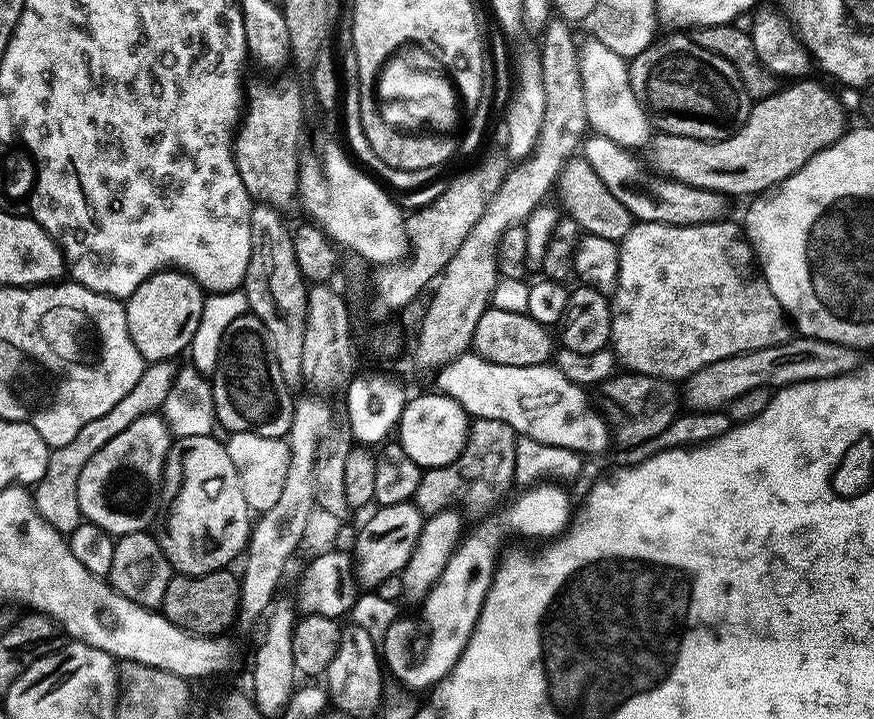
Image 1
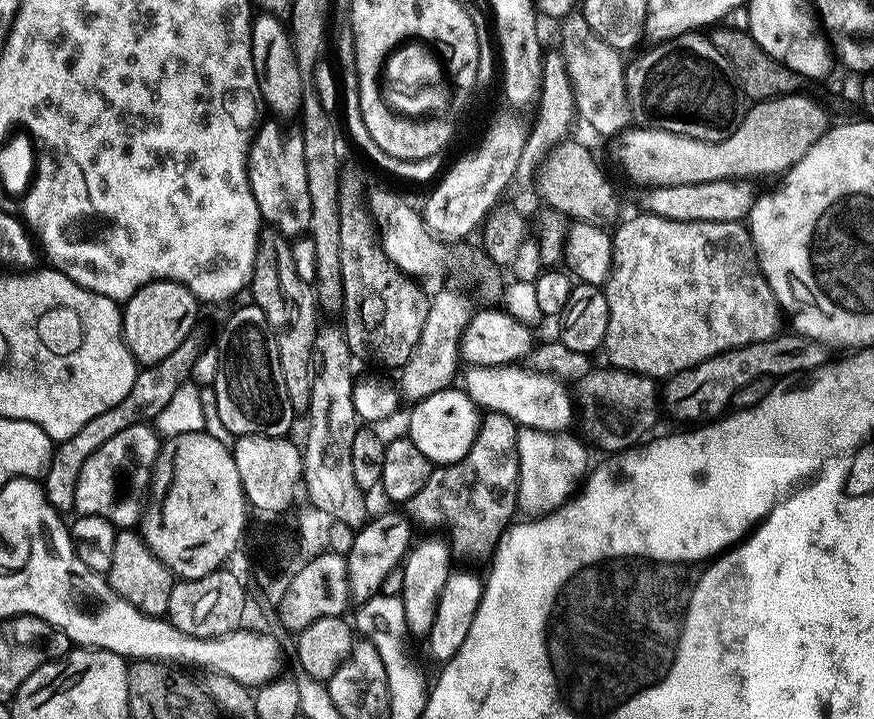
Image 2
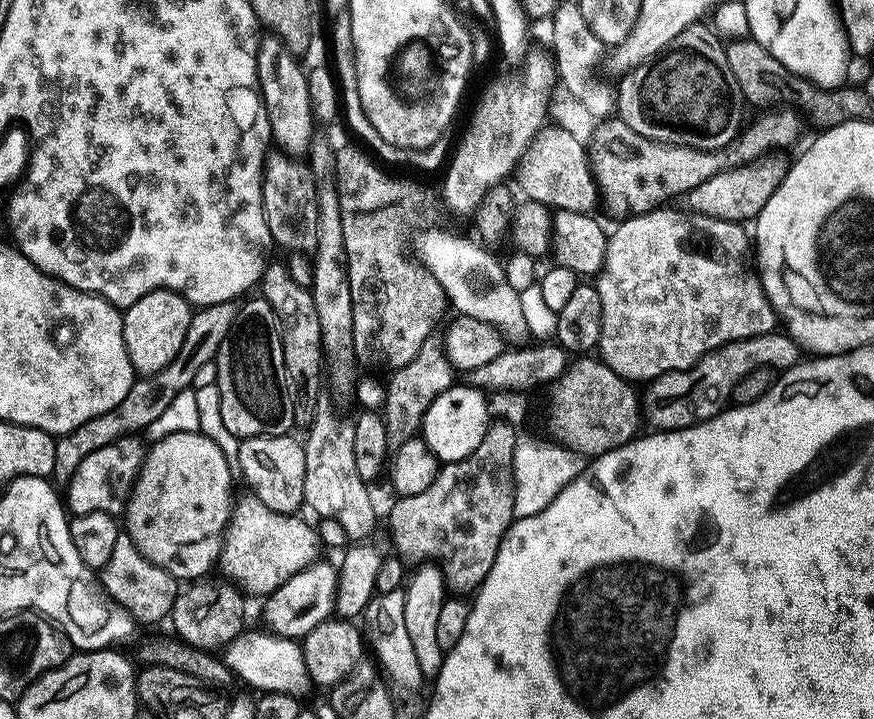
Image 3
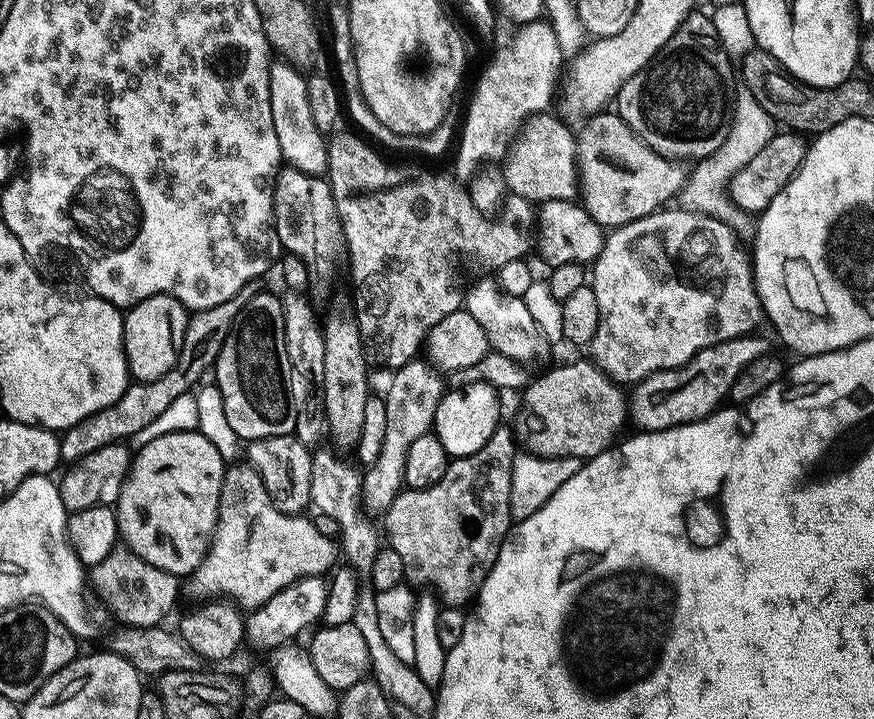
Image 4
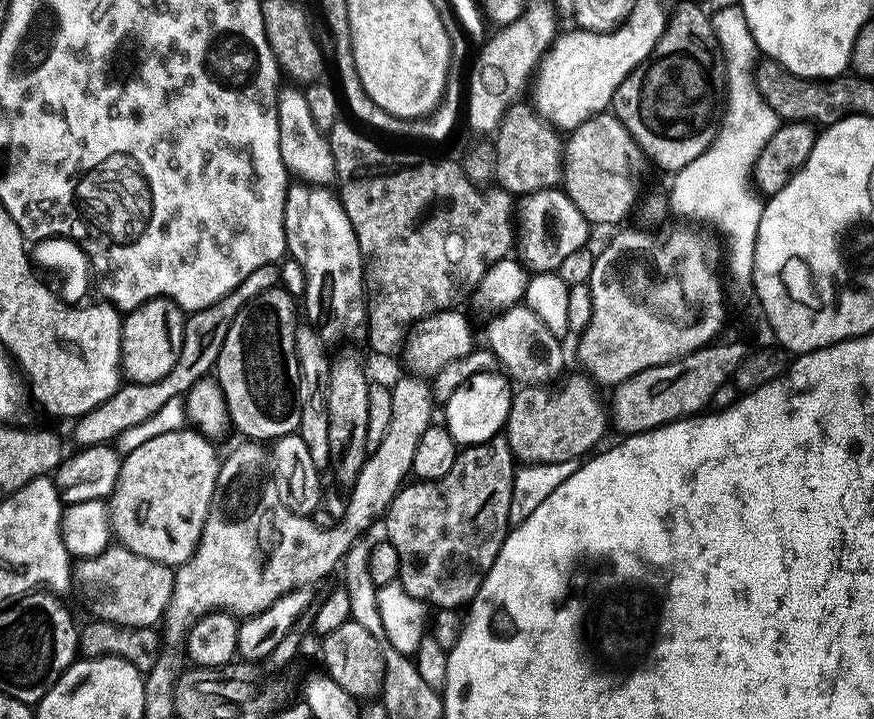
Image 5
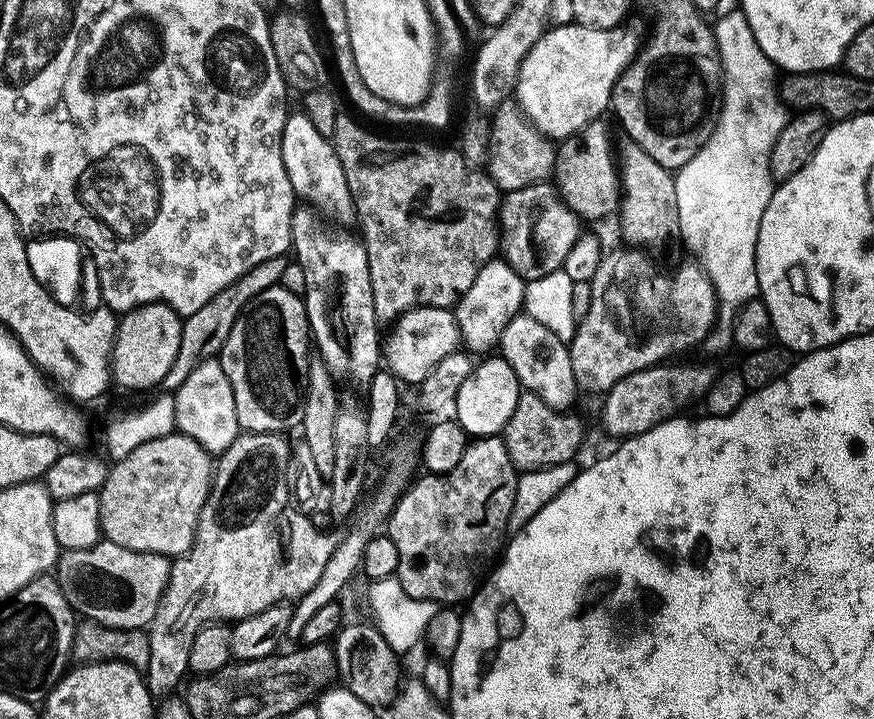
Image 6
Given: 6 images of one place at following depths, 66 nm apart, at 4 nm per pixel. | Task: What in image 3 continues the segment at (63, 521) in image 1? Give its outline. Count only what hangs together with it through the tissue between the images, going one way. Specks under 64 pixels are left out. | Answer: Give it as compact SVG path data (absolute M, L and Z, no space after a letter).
M230 300L197 307L192 314L190 330L186 330L186 342L182 342L182 350L178 350L178 354L172 362L155 376L134 382L130 386L126 398L122 398L122 402L118 406L114 406L114 410L106 410L106 414L98 414L98 418L90 418L90 422L82 422L82 426L78 426L73 432L56 440L54 470L51 479L57 485L67 485L74 470L78 470L82 458L86 458L86 454L94 454L94 450L102 450L102 446L115 444L123 436L140 434L148 429L150 422L154 422L154 418L158 418L164 413L166 406L170 406L170 402L174 402L174 398L182 389L192 388L192 380L198 374L198 370L206 362L216 359L216 354L234 322L236 309L237 305Z

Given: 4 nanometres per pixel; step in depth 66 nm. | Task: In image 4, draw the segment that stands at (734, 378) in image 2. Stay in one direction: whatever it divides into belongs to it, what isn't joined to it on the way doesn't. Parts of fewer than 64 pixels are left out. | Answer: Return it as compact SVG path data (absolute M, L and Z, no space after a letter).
M749 334L730 338L726 342L718 342L714 346L706 346L701 352L697 352L694 359L689 364L683 364L677 368L663 368L660 372L655 372L639 381L630 392L630 420L636 423L637 429L646 432L661 432L667 428L673 428L679 424L692 424L696 420L704 420L711 416L728 400L730 386L734 386L734 378L750 366L756 358L769 355L768 340L761 334Z

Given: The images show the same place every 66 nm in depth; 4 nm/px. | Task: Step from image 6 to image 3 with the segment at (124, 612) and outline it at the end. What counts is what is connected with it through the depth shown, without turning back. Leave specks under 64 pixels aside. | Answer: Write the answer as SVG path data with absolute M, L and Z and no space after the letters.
M121 534L118 542L114 542L114 550L110 553L110 562L99 573L98 579L104 588L117 600L126 611L132 616L133 621L144 624L156 624L159 620L169 619L172 607L176 601L178 591L177 581L165 570L159 568L154 562L150 562L140 551L134 541L126 534Z

